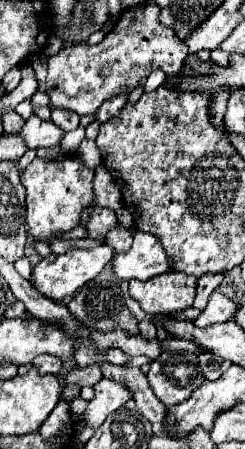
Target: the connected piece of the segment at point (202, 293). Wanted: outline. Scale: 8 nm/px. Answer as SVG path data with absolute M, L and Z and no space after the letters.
M205 273L205 275L201 275L201 279L197 283L197 295L195 295L193 307L205 309L205 305L209 301L209 295L223 281L223 277L225 277L225 273Z

